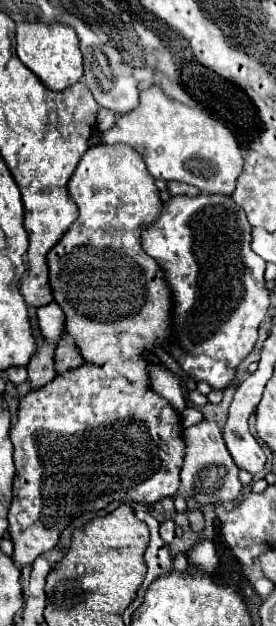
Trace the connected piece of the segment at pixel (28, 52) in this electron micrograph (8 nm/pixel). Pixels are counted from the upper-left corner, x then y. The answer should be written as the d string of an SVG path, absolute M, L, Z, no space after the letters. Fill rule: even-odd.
M20 22L16 28L16 52L18 58L28 66L48 88L64 90L82 78L82 54L80 40L68 24L44 24L44 22Z

